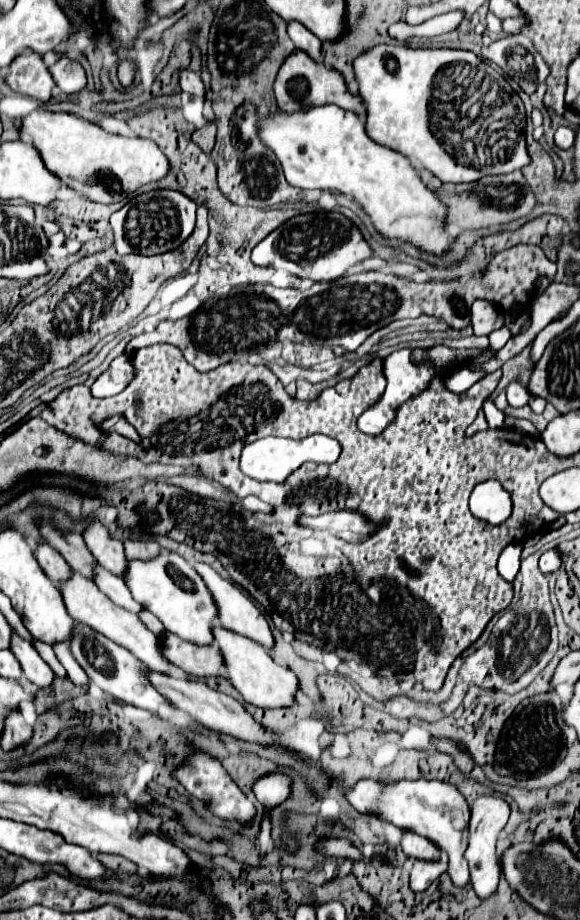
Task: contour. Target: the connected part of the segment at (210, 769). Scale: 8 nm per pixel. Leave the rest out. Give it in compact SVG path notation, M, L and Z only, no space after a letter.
M197 752L193 758L187 760L187 764L181 764L173 776L187 788L187 792L191 792L191 796L205 800L209 804L209 808L223 820L237 820L241 824L249 822L255 816L255 808L253 804L247 800L247 796L237 788L237 784L233 782L233 778L221 768L221 764L211 758L205 752Z

